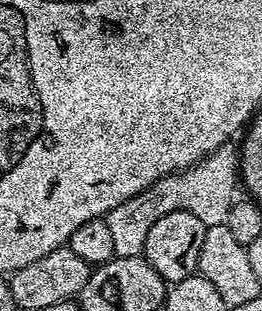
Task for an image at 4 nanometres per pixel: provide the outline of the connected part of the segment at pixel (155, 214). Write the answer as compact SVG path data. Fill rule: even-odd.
M226 145L218 147L193 168L158 179L148 190L128 198L127 202L120 203L104 217L108 230L111 231L115 257L141 255L145 251L149 231L165 214L191 212L206 227L225 223L237 197L236 186L239 187L239 184L240 156L236 150Z

